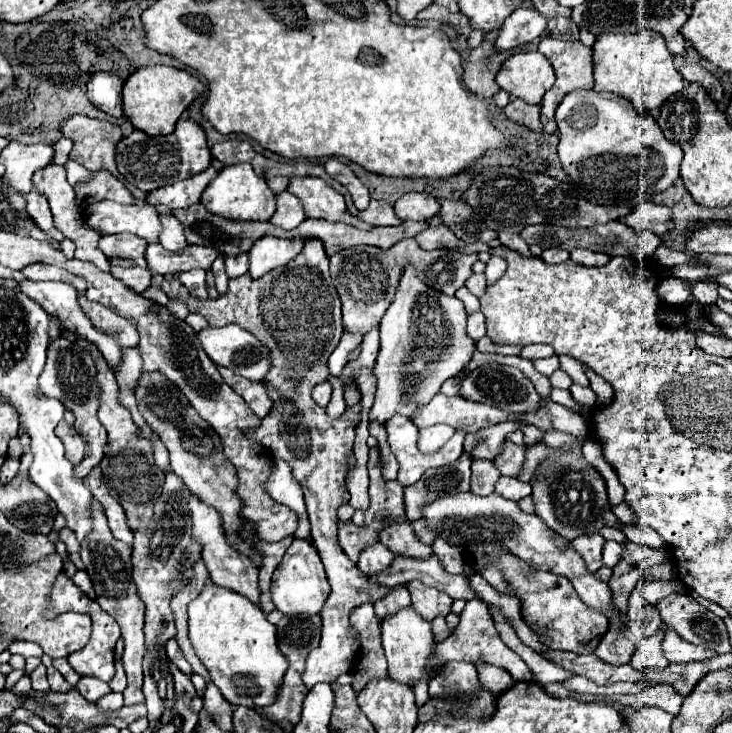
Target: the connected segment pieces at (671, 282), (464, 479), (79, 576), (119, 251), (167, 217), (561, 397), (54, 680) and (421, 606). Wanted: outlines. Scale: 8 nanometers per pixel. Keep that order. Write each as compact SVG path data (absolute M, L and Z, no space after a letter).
M670 277L670 279L664 279L660 285L658 285L658 295L660 299L666 303L666 305L672 305L672 307L678 307L682 305L690 295L692 295L692 289L678 277Z
M462 453L462 457L452 465L430 469L416 485L406 487L404 503L408 521L418 521L422 515L422 507L438 497L470 491L470 463L470 457Z
M78 571L78 573L72 577L72 581L74 581L74 585L80 587L90 599L96 597L96 595L94 595L94 589L92 589L92 583L90 583L90 577L88 577L86 571Z
M118 233L118 235L102 235L98 241L98 249L110 259L110 257L120 257L120 259L130 259L140 267L146 267L144 251L148 243L132 233Z
M162 211L160 213L160 221L162 221L162 235L160 235L160 245L164 245L164 249L168 251L182 251L188 247L186 237L184 237L184 229L182 223L176 221L176 217L170 211Z
M552 389L552 393L550 393L550 399L552 399L554 403L560 403L560 405L568 407L568 409L574 409L574 407L576 407L574 399L570 397L570 393L568 393L566 389Z
M48 667L48 683L52 691L70 691L72 689L70 685L66 685L64 677L54 667Z
M408 581L406 587L410 589L412 595L412 607L428 621L432 621L438 615L448 615L450 613L450 605L452 605L452 597L424 585L422 581Z

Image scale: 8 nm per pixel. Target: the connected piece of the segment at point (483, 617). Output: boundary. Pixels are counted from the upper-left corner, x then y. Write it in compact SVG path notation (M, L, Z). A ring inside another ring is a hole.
M480 599L466 601L464 611L460 613L460 623L454 629L454 635L440 641L440 643L436 643L432 655L428 657L428 663L432 667L436 667L436 665L442 665L448 659L470 661L470 663L476 663L478 659L482 659L482 661L486 661L490 665L506 669L514 677L514 681L530 681L532 679L532 673L530 673L528 665L512 649L508 649L506 643L500 639L500 635L498 635L498 631L494 627L494 621L492 621L492 617L488 613L488 605L484 601L480 601Z

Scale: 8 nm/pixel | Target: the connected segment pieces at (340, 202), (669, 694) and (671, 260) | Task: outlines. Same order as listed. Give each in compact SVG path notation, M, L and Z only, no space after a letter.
M290 177L288 191L304 203L308 217L342 221L360 229L372 229L372 225L368 223L352 221L352 215L348 213L343 196L318 177Z
M654 685L648 687L648 705L660 707L668 713L678 713L684 697L672 685Z
M660 245L660 247L656 249L654 257L656 257L658 263L664 265L664 267L674 267L674 265L680 265L680 263L694 261L690 255L686 255L686 253L678 253L678 251L672 251L672 249L666 247L666 245Z

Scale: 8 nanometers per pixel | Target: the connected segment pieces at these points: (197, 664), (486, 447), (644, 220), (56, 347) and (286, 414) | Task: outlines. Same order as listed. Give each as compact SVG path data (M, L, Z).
M198 559L194 563L194 577L188 581L188 585L184 585L178 593L174 593L172 597L172 611L174 611L174 621L176 621L176 641L184 653L184 657L188 659L188 663L192 665L192 671L202 675L204 679L208 677L208 669L202 665L202 661L196 657L190 641L188 641L188 615L186 615L186 605L200 593L200 589L204 587L204 581L208 579L206 567L202 563L202 559Z
M498 423L498 425L492 425L488 429L482 429L478 431L482 441L476 445L476 449L472 451L474 459L486 459L486 461L494 461L500 453L502 453L502 443L504 443L504 437L510 433L510 431L516 431L516 429L522 429L522 425L518 423Z
M644 201L632 213L628 213L628 217L624 217L622 221L636 231L644 229L644 231L652 231L658 237L664 237L670 231L672 219L674 219L674 215L672 215L670 207L656 205L652 201Z
M60 335L58 339L54 339L48 345L48 359L44 365L44 371L40 375L40 389L44 395L48 397L56 397L58 401L62 401L62 405L74 413L76 423L74 429L82 435L82 439L88 443L88 451L82 463L78 463L76 475L86 477L96 465L100 465L102 457L104 457L104 447L106 447L106 429L104 425L98 421L96 413L98 413L98 405L100 405L100 387L96 383L96 363L90 355L90 351L86 351L84 347L80 347L78 343L70 341L68 337Z
M306 241L304 243L304 249L302 253L290 261L288 265L280 267L280 269L274 269L272 273L264 275L262 279L250 279L248 275L242 275L242 277L236 277L236 279L230 279L228 281L228 293L226 295L218 295L216 299L206 299L202 303L202 299L196 299L190 295L190 291L178 281L178 279L168 279L162 283L162 289L168 297L172 299L182 299L188 309L192 313L200 313L208 319L208 323L212 327L224 327L228 323L236 323L240 325L242 329L250 331L254 337L258 337L268 349L270 349L270 355L272 355L272 367L264 379L264 385L270 393L270 397L276 401L274 405L274 411L262 421L260 427L254 427L250 433L246 431L246 439L252 439L252 441L258 441L260 445L264 445L266 449L272 451L274 457L280 457L284 459L290 467L292 467L292 473L294 477L298 479L298 483L302 485L304 489L304 500L306 509L308 509L308 517L310 517L310 525L312 525L312 539L314 539L314 545L320 553L320 559L326 567L326 575L328 575L328 581L330 581L330 595L324 603L324 609L320 613L322 617L322 639L320 639L320 645L310 651L308 659L306 659L306 669L302 673L302 683L312 689L316 683L330 683L334 681L338 675L346 673L350 669L350 665L354 663L354 657L356 657L356 645L354 641L350 639L350 623L348 623L348 615L354 607L362 605L362 603L374 603L378 597L382 597L388 589L386 587L378 587L378 585L370 585L366 575L358 569L356 563L352 563L344 553L342 549L338 547L336 543L336 511L342 503L346 503L350 499L348 491L346 491L346 455L352 451L352 443L354 443L354 427L358 425L358 421L352 421L356 419L352 409L360 409L360 403L354 405L354 407L346 407L344 413L332 419L328 417L326 409L320 407L314 399L312 399L312 389L322 383L324 379L328 379L328 357L330 353L336 349L336 345L340 343L340 337L344 333L344 327L342 327L342 315L340 315L340 299L338 299L338 293L332 285L332 279L330 279L330 273L328 273L328 255L324 253L324 247L320 241Z

